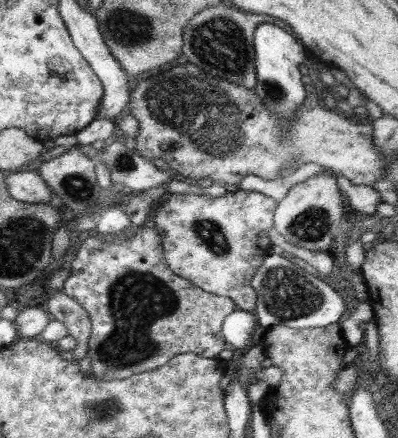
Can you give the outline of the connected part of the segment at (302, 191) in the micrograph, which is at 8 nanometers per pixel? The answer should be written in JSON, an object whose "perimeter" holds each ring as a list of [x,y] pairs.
{"perimeter":[[[316,174],[295,184],[278,202],[274,212],[274,227],[285,236],[285,240],[293,246],[307,248],[313,252],[329,252],[333,238],[344,233],[343,220],[347,214],[345,197],[340,191],[336,178],[324,174]]]}

